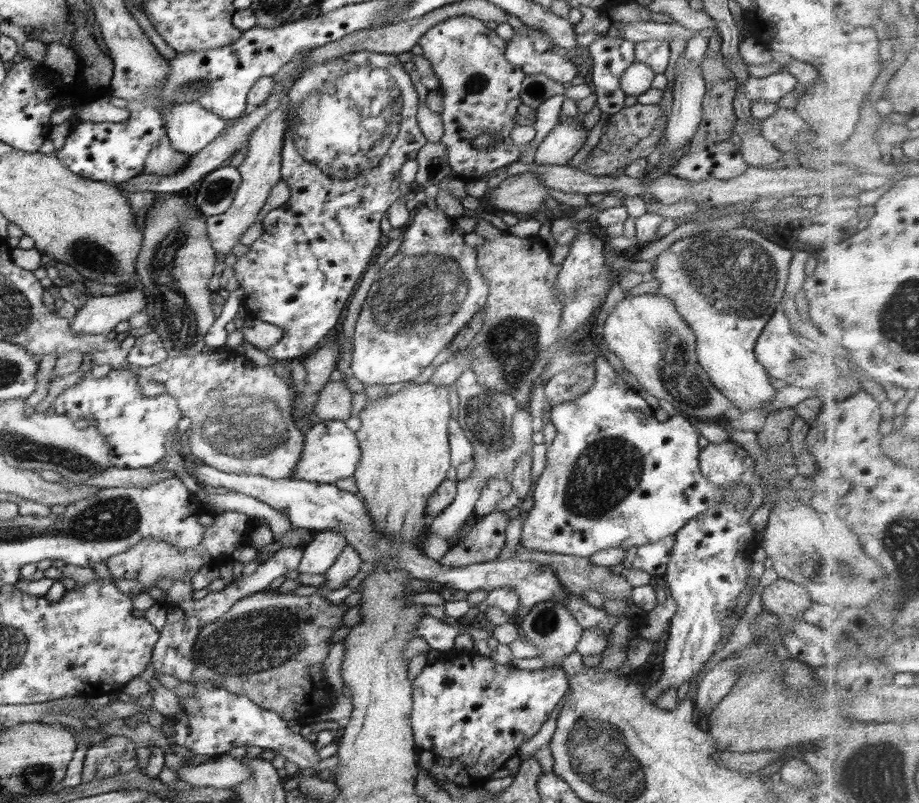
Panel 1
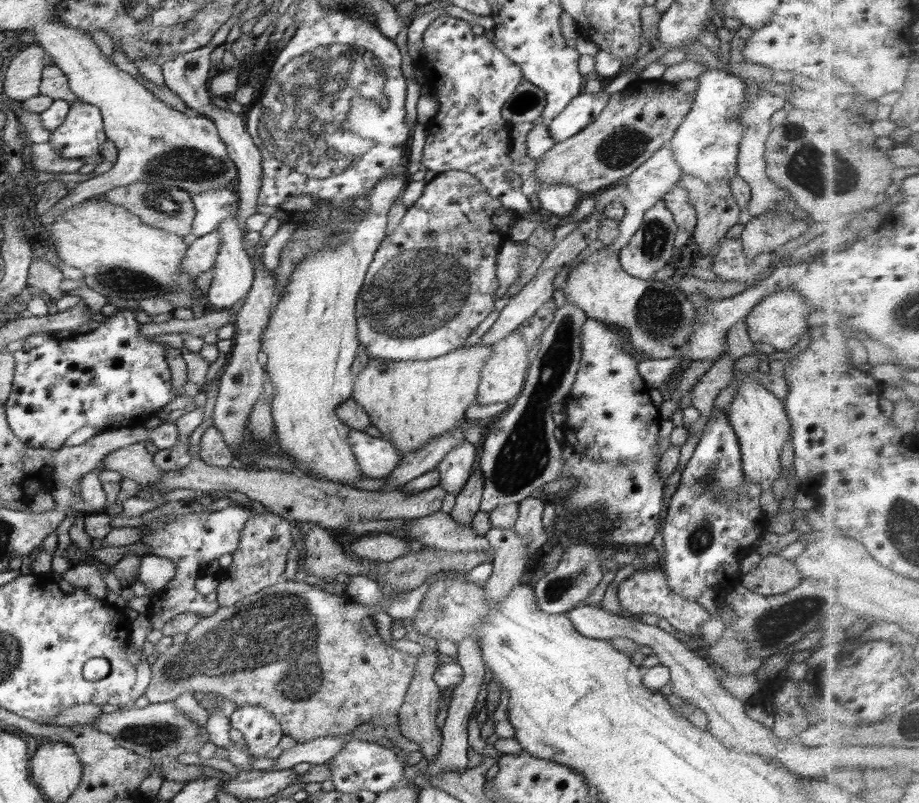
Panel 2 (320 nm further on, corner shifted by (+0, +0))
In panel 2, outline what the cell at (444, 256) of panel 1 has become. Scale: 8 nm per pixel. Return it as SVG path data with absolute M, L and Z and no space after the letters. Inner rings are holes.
M448 170L426 183L422 196L407 210L401 224L383 238L358 293L357 335L370 359L427 361L463 347L466 338L494 310L494 294L499 288L497 256L516 221L516 213L490 196L472 174Z

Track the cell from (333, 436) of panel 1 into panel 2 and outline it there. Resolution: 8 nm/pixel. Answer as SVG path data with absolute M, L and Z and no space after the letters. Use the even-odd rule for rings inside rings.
M350 429L348 440L364 477L385 478L404 455L389 440L370 436L366 431Z

